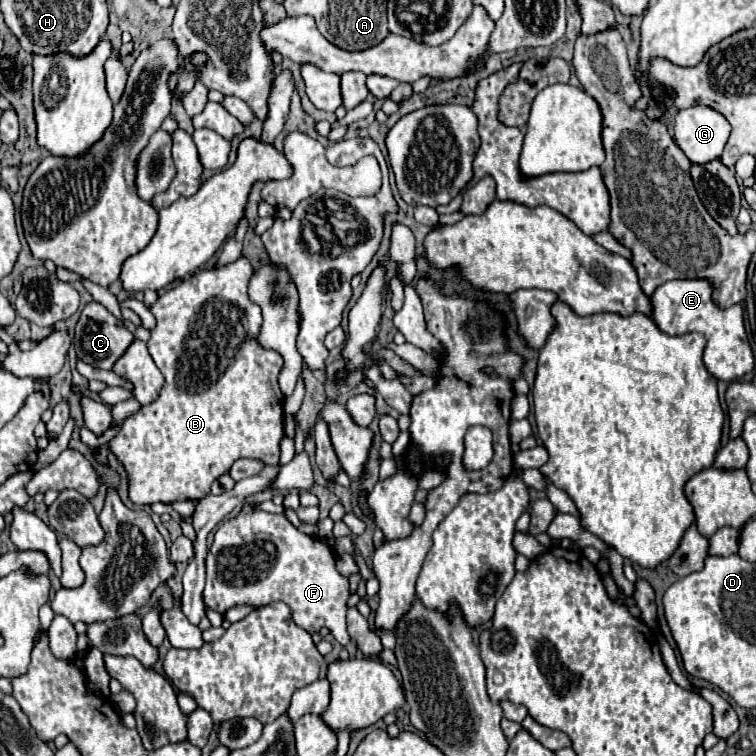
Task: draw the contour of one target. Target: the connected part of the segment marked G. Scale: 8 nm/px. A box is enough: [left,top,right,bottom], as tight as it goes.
[674,106,728,164]

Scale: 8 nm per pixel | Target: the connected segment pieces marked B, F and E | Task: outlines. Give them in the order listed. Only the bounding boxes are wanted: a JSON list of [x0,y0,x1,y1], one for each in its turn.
[[108,256,286,504],[202,504,350,646],[650,278,754,382]]

